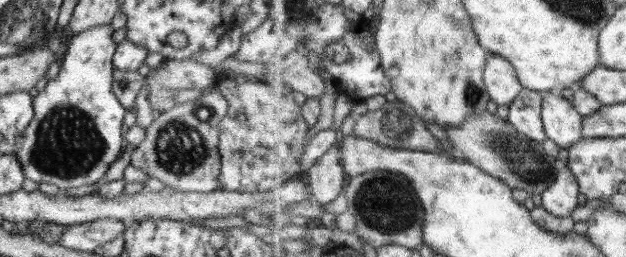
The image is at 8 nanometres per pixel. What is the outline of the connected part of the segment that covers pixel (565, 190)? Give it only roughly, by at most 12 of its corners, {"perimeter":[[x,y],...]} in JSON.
{"perimeter":[[561,164],[557,181],[542,194],[559,217],[581,205],[582,185],[571,165]]}

